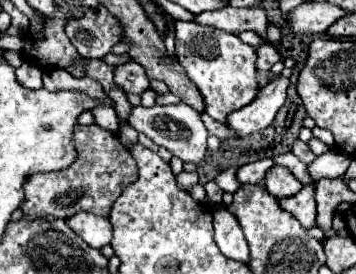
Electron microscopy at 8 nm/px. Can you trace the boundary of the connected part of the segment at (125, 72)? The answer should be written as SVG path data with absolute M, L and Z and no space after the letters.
M129 60L115 68L115 84L125 90L125 94L143 94L149 88L149 78L137 62Z

